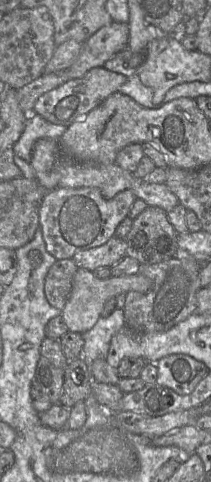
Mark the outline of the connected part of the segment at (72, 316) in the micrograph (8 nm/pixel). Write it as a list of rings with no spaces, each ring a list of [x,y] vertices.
[[[78,268],[73,278],[72,290],[66,302],[61,316],[70,332],[83,334],[89,331],[101,317],[105,303],[119,294],[127,294],[130,291],[147,293],[153,287],[153,282],[146,276],[137,273],[123,277],[110,277],[108,279],[97,278],[92,271]]]

